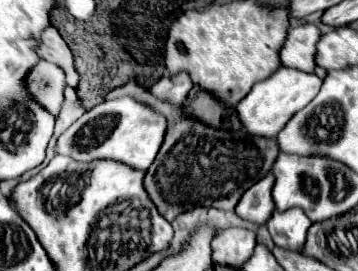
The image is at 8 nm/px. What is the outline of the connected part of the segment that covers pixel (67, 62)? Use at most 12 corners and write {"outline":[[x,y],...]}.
{"outline":[[49,25],[42,32],[40,54],[64,70],[66,82],[76,88],[74,58],[60,36]]}

